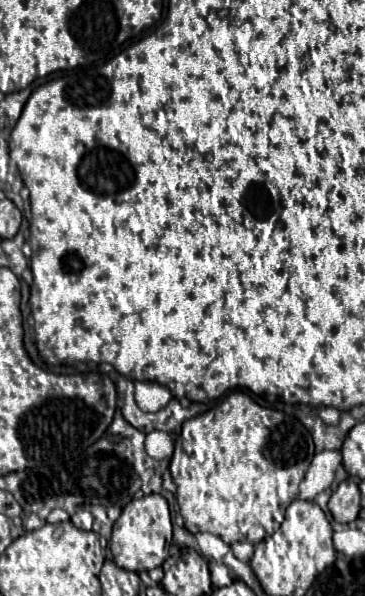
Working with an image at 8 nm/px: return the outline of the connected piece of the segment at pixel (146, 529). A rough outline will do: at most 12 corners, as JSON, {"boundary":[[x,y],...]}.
{"boundary":[[131,500],[113,524],[111,552],[131,572],[167,558],[169,504]]}

